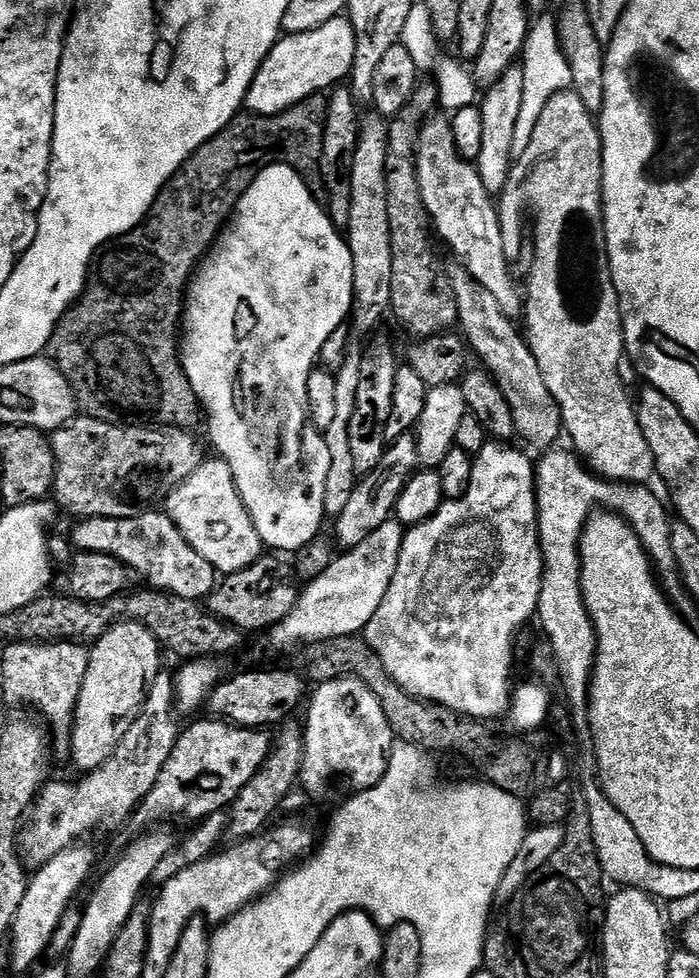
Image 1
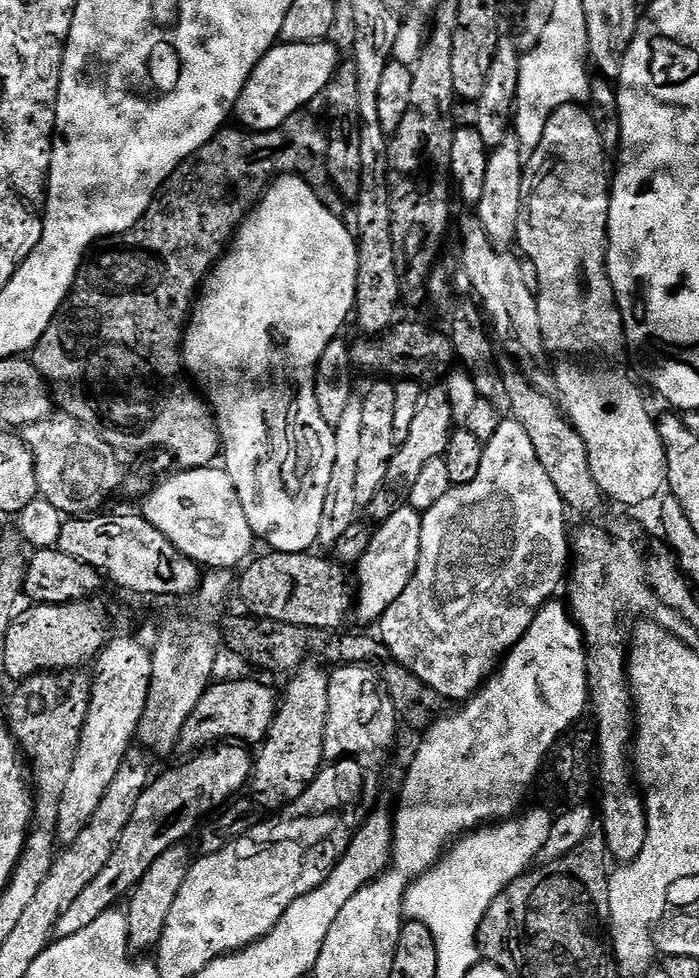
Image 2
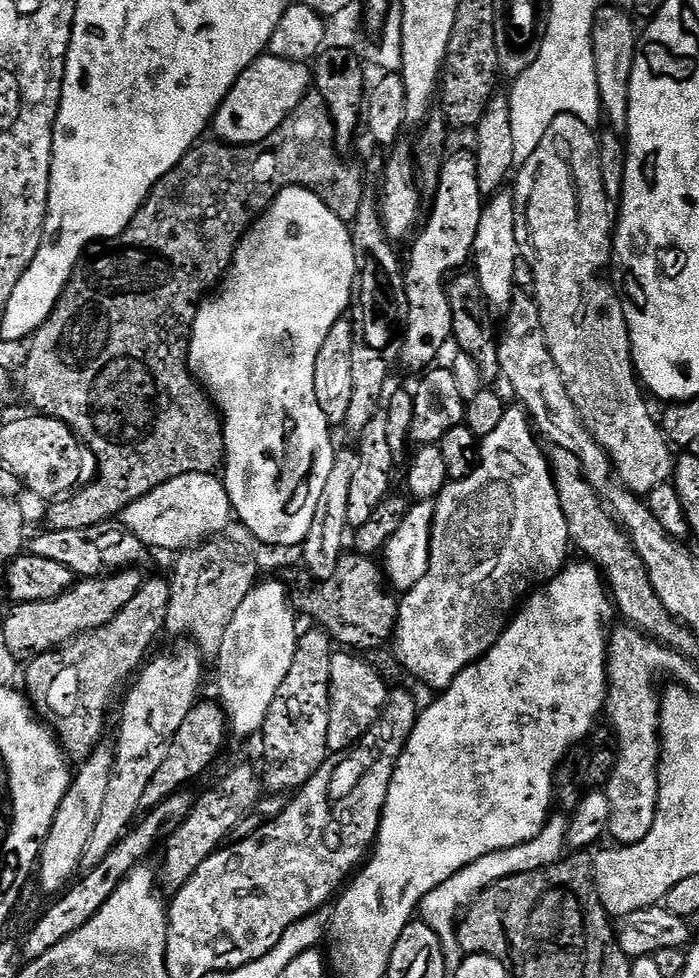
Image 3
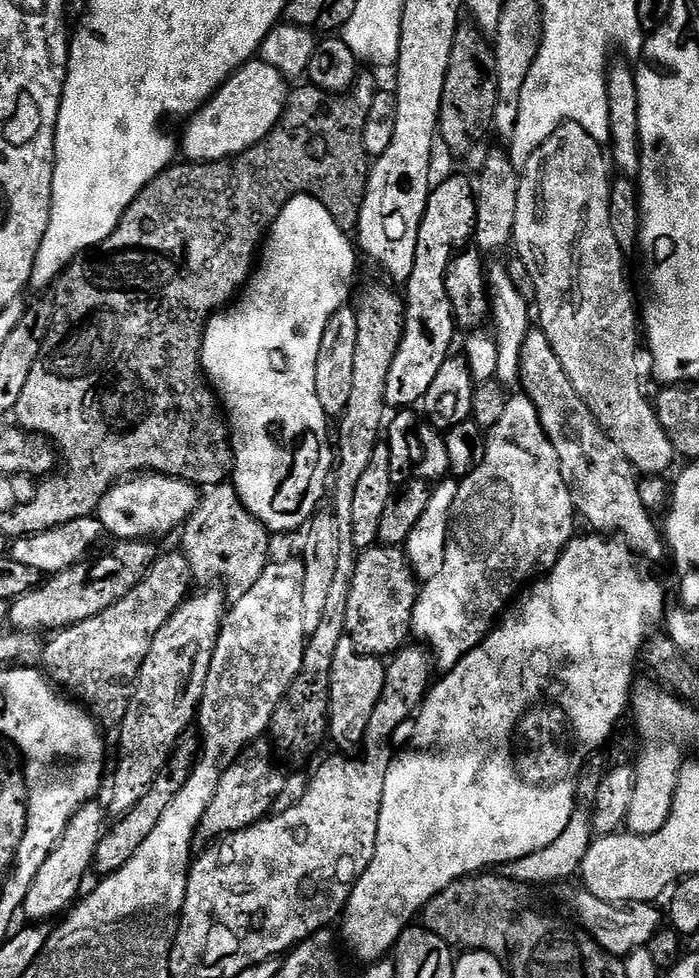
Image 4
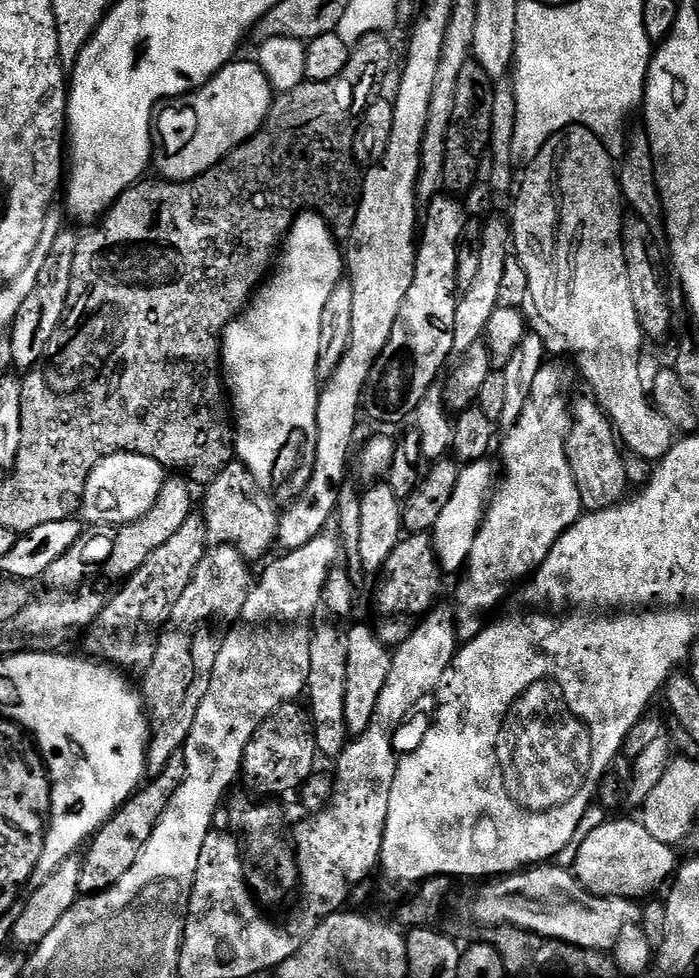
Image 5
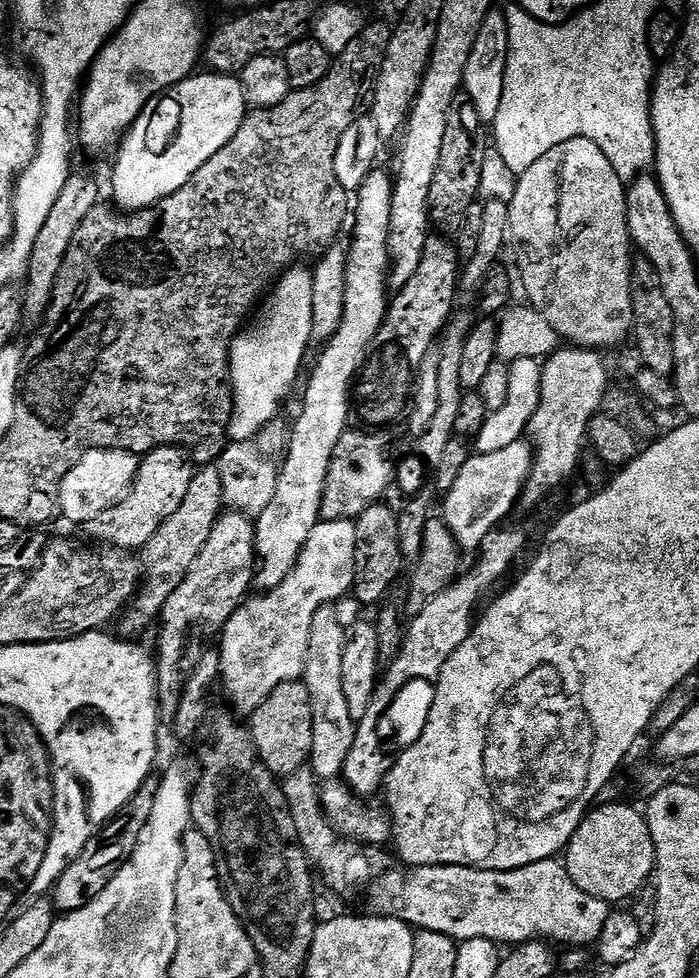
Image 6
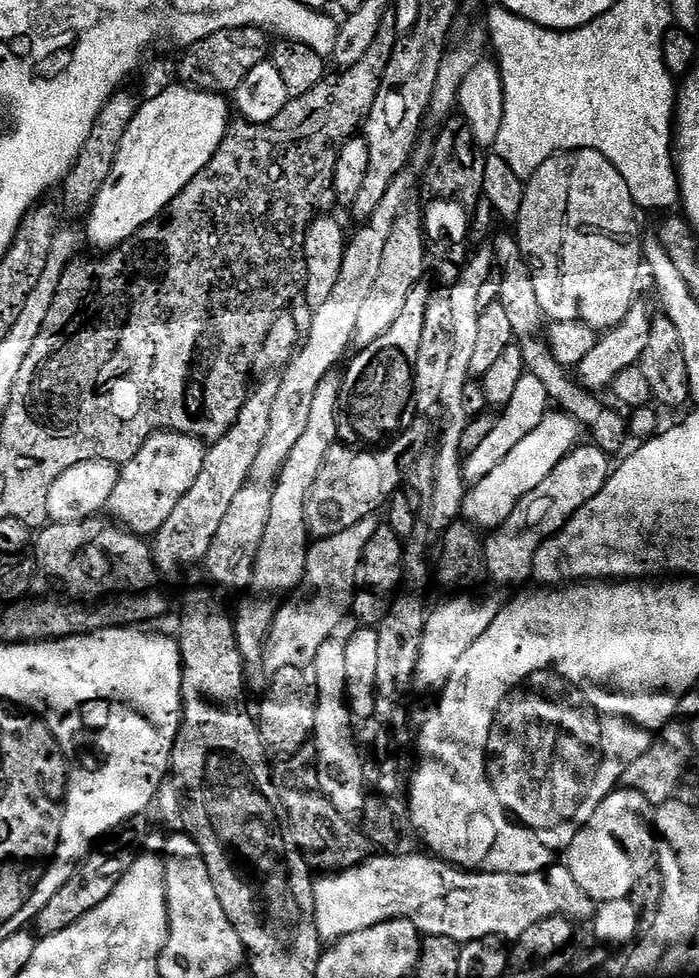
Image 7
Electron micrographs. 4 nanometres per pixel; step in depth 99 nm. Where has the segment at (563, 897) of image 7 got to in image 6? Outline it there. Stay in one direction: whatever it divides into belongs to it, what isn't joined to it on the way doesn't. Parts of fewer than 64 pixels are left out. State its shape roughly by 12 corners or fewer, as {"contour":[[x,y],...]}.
{"contour":[[556,858],[388,872],[367,911],[457,942],[600,939]]}

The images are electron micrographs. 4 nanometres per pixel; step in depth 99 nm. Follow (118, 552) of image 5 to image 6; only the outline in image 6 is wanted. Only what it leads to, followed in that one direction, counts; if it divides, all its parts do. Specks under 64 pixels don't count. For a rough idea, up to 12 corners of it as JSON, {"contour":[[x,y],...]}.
{"contour":[[155,448],[117,504],[79,525],[87,541],[139,550],[182,506],[189,453]]}

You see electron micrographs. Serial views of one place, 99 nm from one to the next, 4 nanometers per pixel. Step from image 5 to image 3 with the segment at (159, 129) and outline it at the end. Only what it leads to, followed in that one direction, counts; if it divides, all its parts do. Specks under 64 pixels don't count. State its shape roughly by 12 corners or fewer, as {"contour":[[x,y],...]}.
{"contour":[[261,54],[210,128],[263,144],[309,95],[308,64]]}

